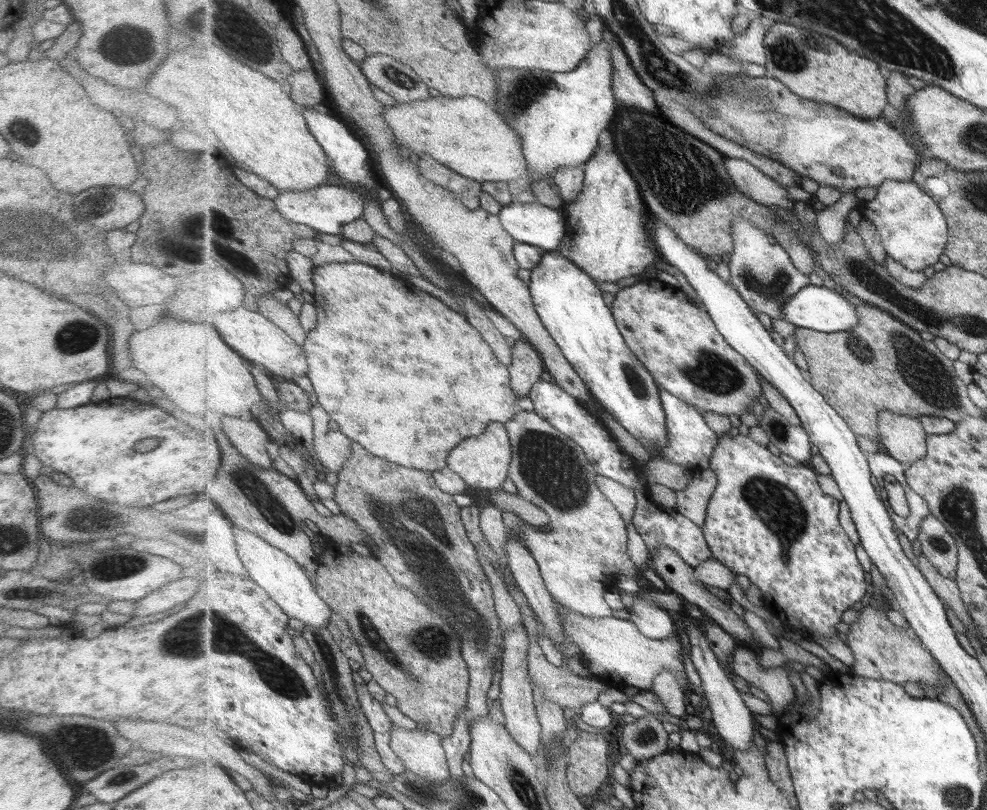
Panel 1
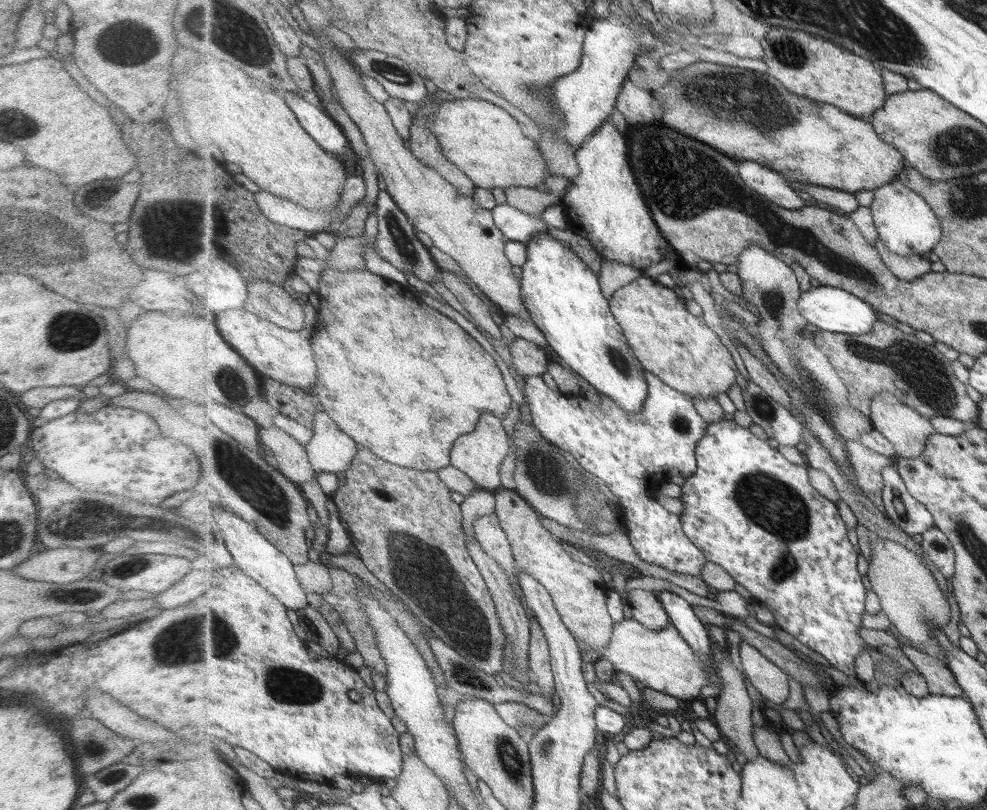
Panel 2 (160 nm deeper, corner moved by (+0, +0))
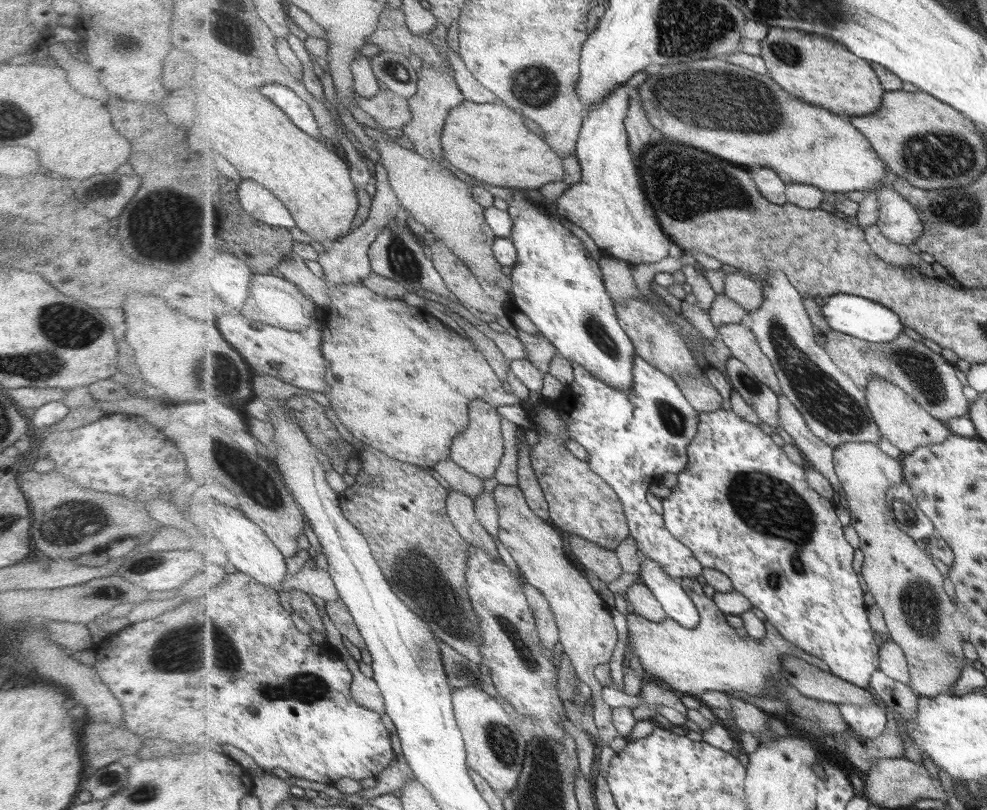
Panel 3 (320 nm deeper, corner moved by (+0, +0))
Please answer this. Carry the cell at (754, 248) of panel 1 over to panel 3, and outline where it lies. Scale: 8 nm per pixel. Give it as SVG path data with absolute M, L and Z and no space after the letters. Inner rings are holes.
M767 268L767 273L763 277L760 279L765 301L761 308L749 315L752 320L750 330L757 336L762 351L774 364L784 396L803 415L810 431L831 448L836 449L839 445L847 442L879 444L882 430L868 406L866 391L857 386L854 379L838 367L838 363L831 358L827 349L821 348L819 342L815 340L815 326L807 314L807 308L803 304L803 298L801 298L802 295L798 288L791 283L791 280L787 279L787 275L783 271L777 271L775 268Z

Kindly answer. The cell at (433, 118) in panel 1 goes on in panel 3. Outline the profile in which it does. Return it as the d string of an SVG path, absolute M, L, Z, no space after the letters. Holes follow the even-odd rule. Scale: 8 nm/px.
M465 99L459 106L450 112L442 134L443 152L450 164L481 182L500 186L503 188L517 188L535 190L549 184L561 182L565 178L563 160L545 138L539 136L523 122L523 116L513 112L502 101L475 104Z

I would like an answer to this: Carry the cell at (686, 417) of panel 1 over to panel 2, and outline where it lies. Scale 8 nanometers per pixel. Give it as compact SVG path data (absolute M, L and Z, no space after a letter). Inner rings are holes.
M646 370L646 379L650 390L646 405L641 414L627 414L617 406L612 398L598 392L601 404L589 402L581 395L566 396L560 391L551 391L541 384L538 376L526 376L526 396L529 399L532 421L540 433L553 444L574 456L587 472L600 478L614 492L623 510L623 525L628 532L631 544L637 554L649 564L662 566L679 574L702 576L705 565L709 562L706 554L683 532L680 515L671 514L665 506L656 501L656 485L668 477L679 475L683 478L693 476L698 469L698 446L706 436L710 423L706 421L695 407L693 398L675 390L663 382L656 374Z

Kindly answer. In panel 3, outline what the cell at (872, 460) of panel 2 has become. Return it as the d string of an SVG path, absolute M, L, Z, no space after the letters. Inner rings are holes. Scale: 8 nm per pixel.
M847 442L834 449L834 463L848 503L850 524L860 538L860 550L864 555L862 577L883 612L889 639L899 644L906 654L912 678L911 688L923 697L950 693L951 688L959 682L963 668L967 666L967 655L964 651L966 642L960 630L963 621L959 617L957 603L945 592L945 576L937 570L935 559L927 550L921 550L914 538L911 538L893 517L887 493L892 486L905 481L902 458L891 458L877 444Z

